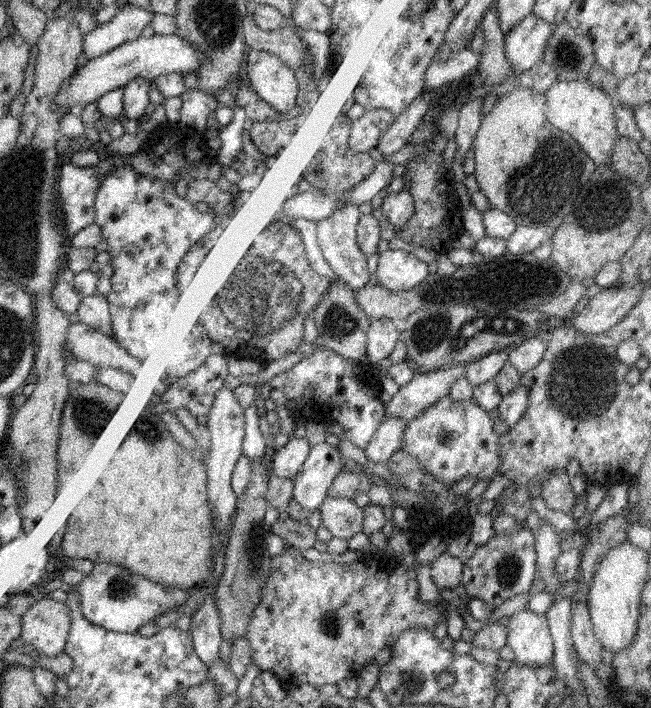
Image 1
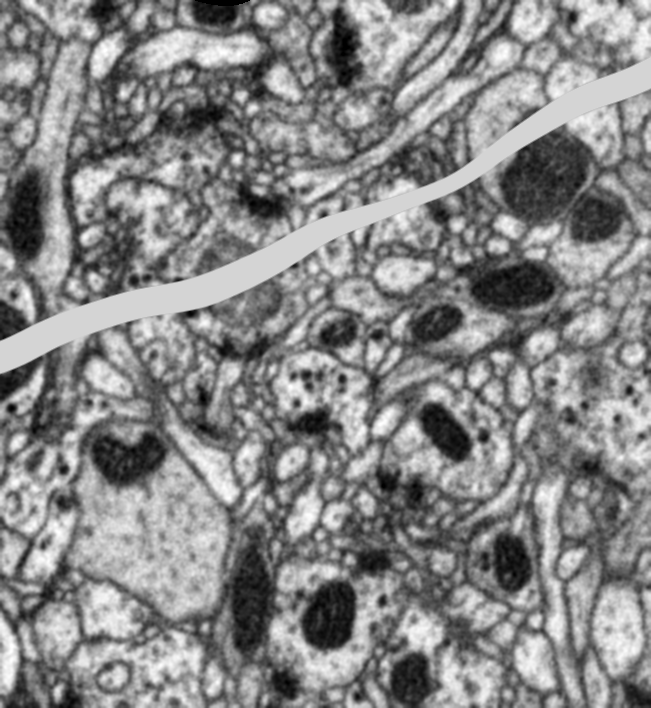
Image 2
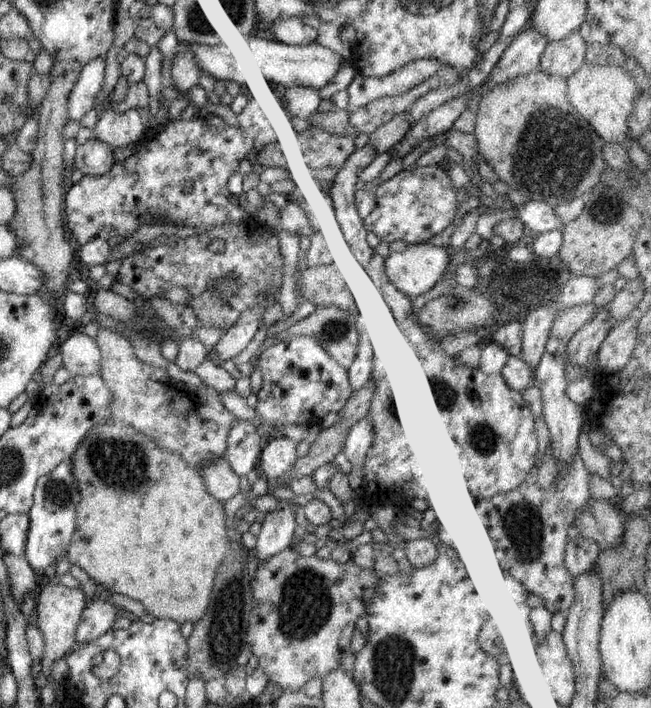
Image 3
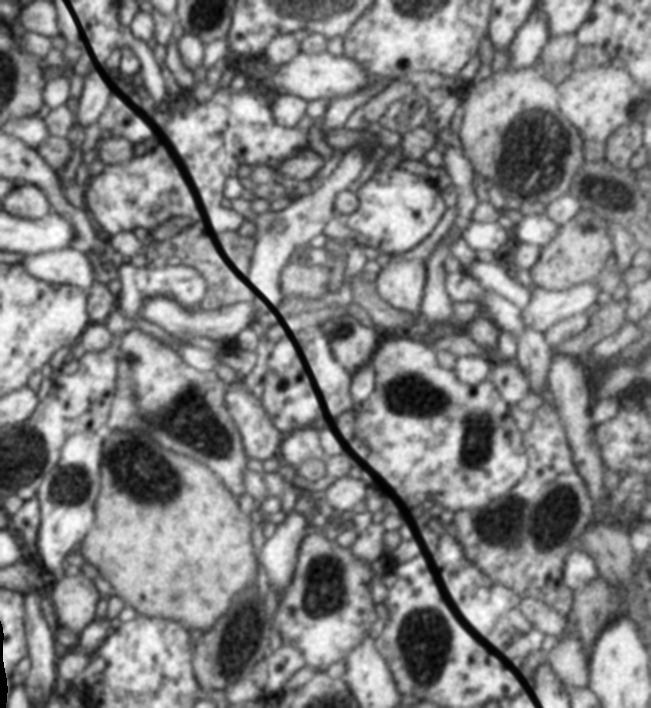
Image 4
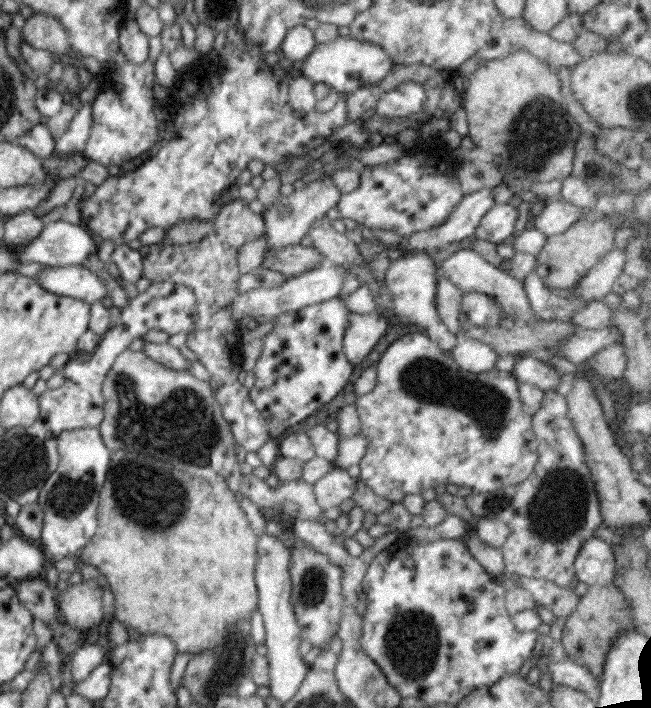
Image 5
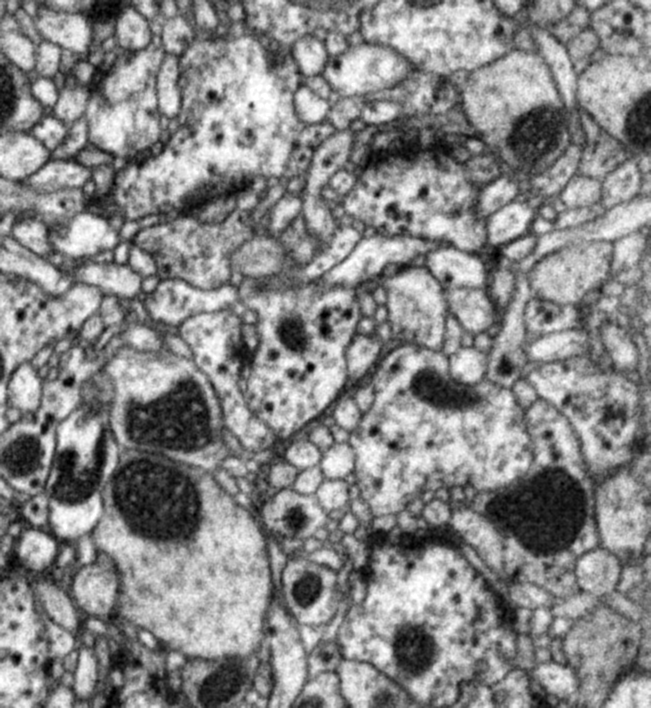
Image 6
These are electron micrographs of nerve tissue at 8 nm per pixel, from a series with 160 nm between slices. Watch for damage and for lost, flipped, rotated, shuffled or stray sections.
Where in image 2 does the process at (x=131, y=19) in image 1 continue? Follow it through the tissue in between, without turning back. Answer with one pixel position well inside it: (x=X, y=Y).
(x=109, y=48)

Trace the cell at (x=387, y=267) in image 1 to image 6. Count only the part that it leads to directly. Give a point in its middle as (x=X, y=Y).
(x=417, y=311)

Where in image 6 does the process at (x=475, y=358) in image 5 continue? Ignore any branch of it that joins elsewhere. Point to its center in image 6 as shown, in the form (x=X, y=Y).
(x=468, y=366)

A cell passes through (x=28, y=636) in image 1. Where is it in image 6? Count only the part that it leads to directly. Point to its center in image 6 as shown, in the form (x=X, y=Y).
(x=95, y=589)

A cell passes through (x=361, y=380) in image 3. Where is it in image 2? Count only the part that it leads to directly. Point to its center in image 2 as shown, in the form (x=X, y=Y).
(x=377, y=343)

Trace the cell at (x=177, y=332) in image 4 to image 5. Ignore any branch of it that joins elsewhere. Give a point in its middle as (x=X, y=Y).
(x=313, y=288)

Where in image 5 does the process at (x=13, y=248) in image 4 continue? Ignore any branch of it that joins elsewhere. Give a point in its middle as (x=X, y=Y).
(x=61, y=244)

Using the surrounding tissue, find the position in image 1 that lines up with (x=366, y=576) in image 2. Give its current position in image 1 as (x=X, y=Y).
(x=370, y=572)

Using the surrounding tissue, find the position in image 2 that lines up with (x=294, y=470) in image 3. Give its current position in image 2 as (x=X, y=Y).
(x=309, y=475)

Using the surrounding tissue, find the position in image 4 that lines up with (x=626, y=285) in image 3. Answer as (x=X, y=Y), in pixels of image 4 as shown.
(x=603, y=298)

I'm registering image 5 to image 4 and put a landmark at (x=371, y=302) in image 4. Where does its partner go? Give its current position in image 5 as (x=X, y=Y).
(x=377, y=291)

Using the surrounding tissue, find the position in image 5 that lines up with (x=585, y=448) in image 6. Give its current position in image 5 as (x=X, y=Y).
(x=585, y=441)

